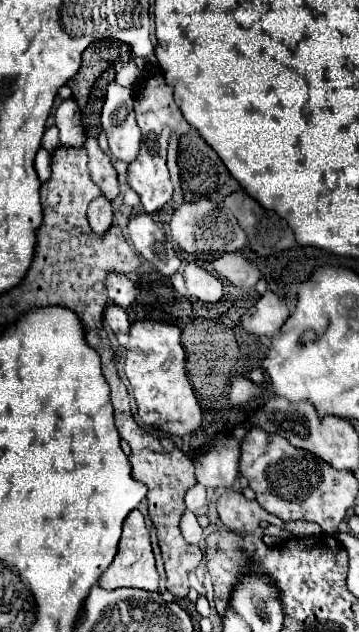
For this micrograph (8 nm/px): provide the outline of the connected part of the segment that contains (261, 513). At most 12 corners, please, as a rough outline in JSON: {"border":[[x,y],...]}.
{"border":[[227,491],[217,501],[221,523],[247,535],[261,521],[282,526],[257,501]]}

